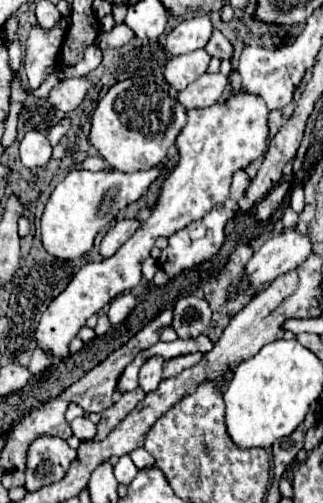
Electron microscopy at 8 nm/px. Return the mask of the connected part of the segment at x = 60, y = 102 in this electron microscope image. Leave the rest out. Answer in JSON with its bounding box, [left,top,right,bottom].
[49,75,91,113]

